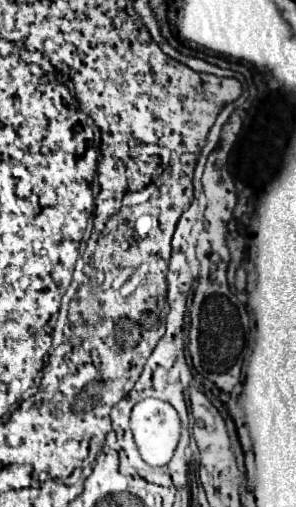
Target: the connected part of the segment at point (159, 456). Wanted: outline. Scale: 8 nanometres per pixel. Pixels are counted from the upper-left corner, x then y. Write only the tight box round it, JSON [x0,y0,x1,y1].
[130,398,180,466]

